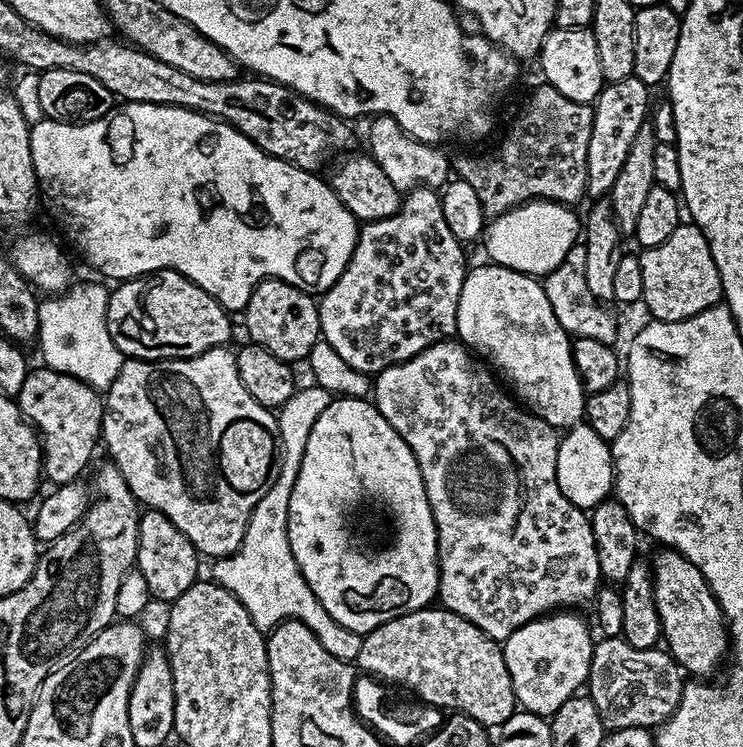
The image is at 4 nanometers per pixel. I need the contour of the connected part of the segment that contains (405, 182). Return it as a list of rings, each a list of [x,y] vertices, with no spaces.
[[[389,116],[373,117],[369,124],[369,155],[382,166],[386,178],[402,194],[417,187],[435,188],[438,190],[447,184],[452,172],[452,164],[450,158],[448,160],[447,156],[441,151],[441,147],[422,143],[412,136],[405,135],[402,128],[394,121],[394,118]]]

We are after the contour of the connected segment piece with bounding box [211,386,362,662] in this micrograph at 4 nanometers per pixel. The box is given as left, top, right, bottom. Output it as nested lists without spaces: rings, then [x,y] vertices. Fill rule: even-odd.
[[[315,386],[301,387],[278,410],[276,421],[280,431],[280,473],[275,482],[266,490],[262,502],[254,506],[254,514],[250,514],[250,522],[246,526],[246,534],[237,552],[229,556],[221,556],[215,561],[211,579],[222,585],[250,614],[254,626],[261,630],[271,630],[283,620],[302,622],[318,638],[321,646],[335,660],[354,662],[358,658],[358,650],[362,650],[362,636],[359,632],[346,630],[318,602],[314,590],[306,582],[294,554],[290,550],[288,537],[288,515],[290,514],[290,490],[294,490],[294,482],[298,478],[298,470],[302,466],[302,454],[306,450],[306,438],[310,438],[310,430],[314,430],[314,422],[318,422],[322,410],[330,406],[334,399],[331,392]]]

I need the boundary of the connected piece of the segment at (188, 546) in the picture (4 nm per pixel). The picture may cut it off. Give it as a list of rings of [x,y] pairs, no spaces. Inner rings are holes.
[[[153,508],[141,511],[134,568],[142,574],[142,578],[146,578],[146,590],[153,601],[171,602],[186,594],[186,590],[197,583],[200,563],[202,557],[194,542],[190,542],[190,538],[186,538],[186,534],[182,534],[182,530],[178,530],[178,526],[174,526],[174,522],[166,518],[166,514]]]

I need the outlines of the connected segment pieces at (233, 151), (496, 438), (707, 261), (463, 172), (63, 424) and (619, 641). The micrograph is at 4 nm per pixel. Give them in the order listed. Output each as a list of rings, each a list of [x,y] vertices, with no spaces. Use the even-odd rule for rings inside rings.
[[[124,102],[119,106],[113,107],[111,112],[107,112],[102,118],[98,118],[94,122],[86,122],[85,124],[63,124],[60,120],[45,118],[39,120],[37,124],[31,125],[31,130],[30,150],[34,154],[34,170],[36,171],[38,188],[42,193],[43,199],[45,196],[45,198],[56,207],[57,218],[72,231],[72,244],[80,251],[81,258],[84,259],[90,267],[97,268],[102,275],[109,276],[112,282],[133,280],[135,276],[146,276],[150,272],[157,272],[163,268],[173,268],[176,272],[180,272],[186,278],[193,280],[202,290],[206,290],[206,294],[213,296],[229,313],[236,314],[248,305],[250,294],[264,280],[285,280],[287,284],[293,284],[296,288],[301,288],[301,290],[309,294],[322,294],[326,290],[330,290],[330,286],[334,286],[334,282],[338,282],[342,270],[346,270],[346,266],[350,262],[358,235],[358,221],[355,216],[350,214],[350,210],[346,210],[346,206],[338,198],[338,194],[332,188],[331,183],[329,183],[327,179],[319,180],[321,177],[315,172],[307,172],[301,168],[295,168],[290,162],[282,162],[282,158],[274,158],[270,154],[266,154],[261,148],[254,146],[254,142],[250,142],[250,138],[246,138],[246,134],[234,130],[234,126],[230,126],[221,120],[216,120],[212,116],[195,112],[189,108],[175,108],[174,106],[162,106],[161,104],[130,104]]]
[[[449,338],[439,340],[434,346],[422,350],[422,354],[406,362],[375,373],[374,403],[382,414],[382,418],[386,418],[386,422],[390,422],[394,430],[398,430],[406,446],[410,446],[418,462],[418,470],[422,470],[426,498],[430,502],[430,510],[434,514],[436,523],[436,557],[440,563],[439,603],[449,608],[454,614],[466,618],[474,626],[481,628],[491,640],[503,642],[510,638],[514,630],[518,630],[523,624],[528,624],[534,619],[555,613],[557,610],[576,610],[579,609],[579,604],[584,604],[587,600],[588,603],[595,601],[596,590],[601,587],[602,577],[598,566],[598,550],[594,550],[594,534],[589,513],[570,502],[570,499],[559,492],[555,466],[558,461],[561,437],[557,429],[517,403],[503,388],[504,393],[496,382],[498,383],[497,377],[469,349],[465,348],[459,339]]]
[[[682,222],[662,242],[662,246],[645,248],[639,253],[640,265],[642,266],[642,294],[644,295],[643,307],[648,307],[649,317],[652,320],[665,320],[666,322],[678,322],[691,316],[702,314],[702,310],[712,308],[721,303],[722,289],[718,266],[714,266],[714,254],[710,254],[710,242],[706,234],[694,223]]]
[[[544,82],[529,94],[493,152],[489,156],[455,158],[454,172],[474,186],[488,218],[511,212],[529,200],[552,200],[556,204],[576,206],[580,199],[585,199],[588,190],[586,150],[591,133],[592,105],[570,102],[570,98]]]
[[[47,366],[33,367],[29,371],[26,382],[22,382],[22,390],[15,396],[15,401],[20,406],[24,419],[36,429],[42,437],[42,472],[53,481],[53,485],[73,483],[76,476],[92,460],[92,451],[96,444],[101,443],[102,429],[104,426],[104,400],[97,389],[91,388],[86,382],[74,378],[65,372],[56,372]]]
[[[605,636],[593,643],[586,692],[591,696],[594,706],[598,706],[598,714],[602,718],[605,729],[626,726],[638,726],[649,730],[659,728],[661,724],[668,721],[670,714],[680,705],[685,683],[680,665],[663,647],[635,648],[620,636]]]

